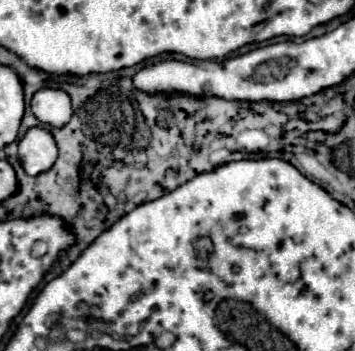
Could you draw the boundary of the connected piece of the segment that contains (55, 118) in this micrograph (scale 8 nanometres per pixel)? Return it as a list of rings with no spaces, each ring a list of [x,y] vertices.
[[[50,87],[38,89],[32,97],[30,107],[42,123],[50,123],[54,127],[66,125],[72,115],[70,95],[62,89],[50,89]]]

